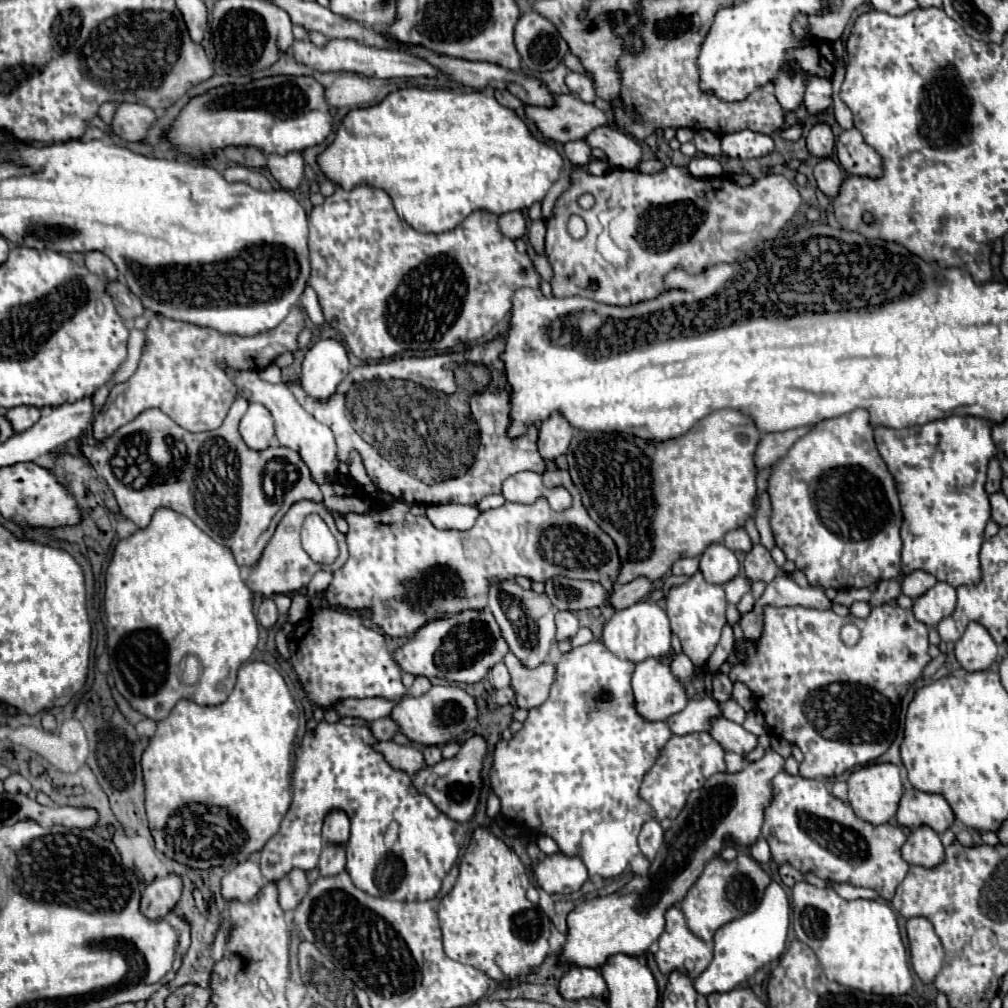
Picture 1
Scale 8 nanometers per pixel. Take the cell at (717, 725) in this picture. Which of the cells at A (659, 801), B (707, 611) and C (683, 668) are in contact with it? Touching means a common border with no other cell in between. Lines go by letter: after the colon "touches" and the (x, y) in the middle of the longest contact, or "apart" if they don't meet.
A: touches (717, 741)
B: apart
C: apart

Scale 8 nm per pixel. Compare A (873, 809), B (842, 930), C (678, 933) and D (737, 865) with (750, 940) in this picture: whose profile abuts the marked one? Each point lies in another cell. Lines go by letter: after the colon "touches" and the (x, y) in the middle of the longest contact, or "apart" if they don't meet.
A: apart
B: touches (790, 911)
C: touches (708, 964)
D: touches (742, 916)

